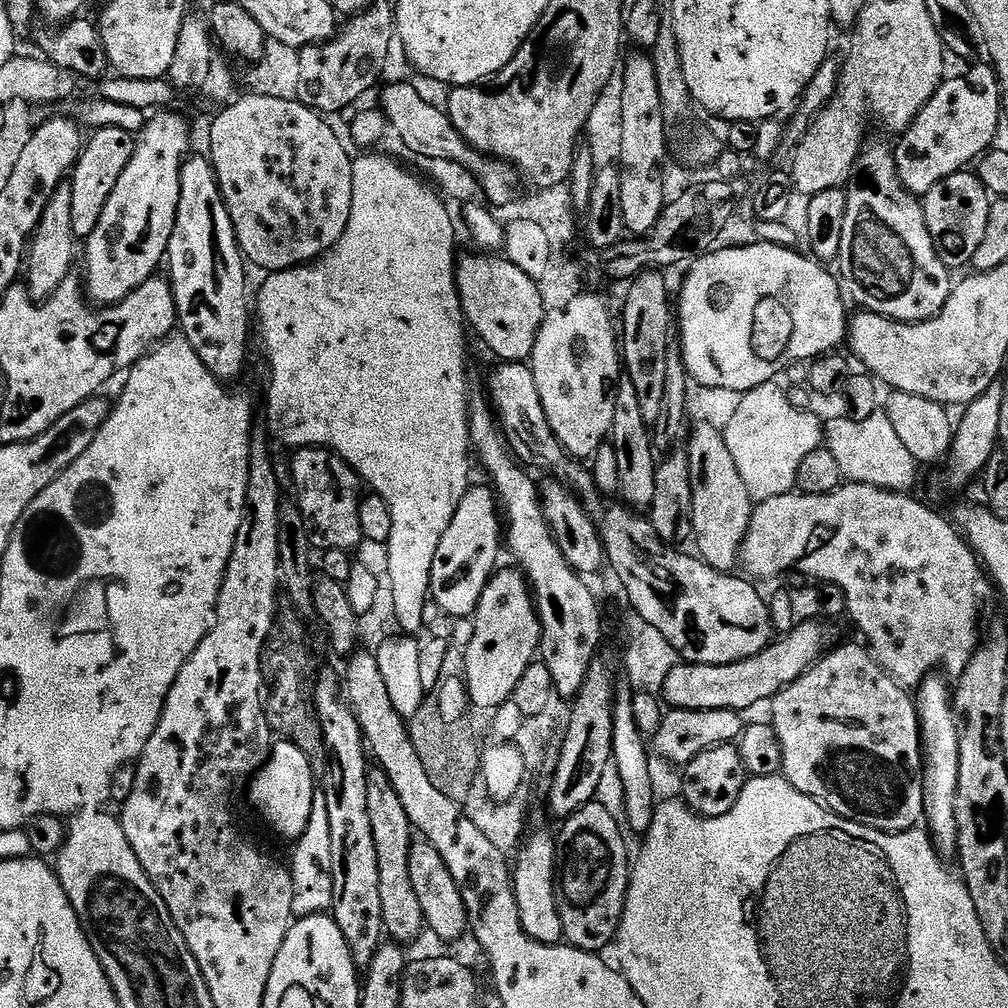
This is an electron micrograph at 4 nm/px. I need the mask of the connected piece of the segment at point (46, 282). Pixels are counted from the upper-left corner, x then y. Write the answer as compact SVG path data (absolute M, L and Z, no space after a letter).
M65 182L58 186L54 198L46 202L46 210L33 232L30 247L26 252L26 287L33 301L43 302L62 286L62 282L73 275L72 263L78 260L78 238L70 226L70 210L74 203L71 183Z

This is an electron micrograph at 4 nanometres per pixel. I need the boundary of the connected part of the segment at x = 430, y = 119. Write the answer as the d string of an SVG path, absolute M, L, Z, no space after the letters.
M409 81L387 83L380 96L380 108L391 126L398 132L403 144L413 152L416 158L444 158L447 161L461 163L480 184L480 191L488 195L487 203L492 206L504 206L517 195L516 187L522 184L522 177L511 164L498 160L495 156L483 156L477 148L467 144L452 125L447 111L443 107L435 108L430 101Z

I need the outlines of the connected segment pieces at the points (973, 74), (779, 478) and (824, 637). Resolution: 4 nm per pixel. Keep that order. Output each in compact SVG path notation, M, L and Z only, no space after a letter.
M983 63L974 65L965 76L945 79L908 131L894 144L898 178L902 178L902 186L913 196L923 198L938 182L965 171L971 160L979 161L995 145L1002 128L1000 79L991 63Z
M779 383L763 384L754 390L743 393L741 406L735 411L734 418L723 431L726 446L734 457L734 466L738 466L738 474L742 474L742 482L746 482L746 491L756 504L766 502L770 498L789 495L796 488L798 466L806 454L825 443L824 428L820 420L812 412L803 412L788 401L788 396L779 388Z
M801 619L789 633L773 639L772 643L758 655L733 664L689 664L680 662L670 671L662 689L665 701L669 700L673 709L690 711L718 711L732 709L743 713L744 708L755 704L771 702L781 690L790 686L802 674L820 661L820 657L833 647L832 632L816 620Z

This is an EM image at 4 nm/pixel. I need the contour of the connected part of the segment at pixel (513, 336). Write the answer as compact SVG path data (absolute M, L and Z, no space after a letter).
M500 254L461 255L456 261L456 291L460 294L460 311L464 314L467 327L480 335L480 340L493 352L500 362L524 362L531 357L538 338L539 328L546 315L537 281Z

